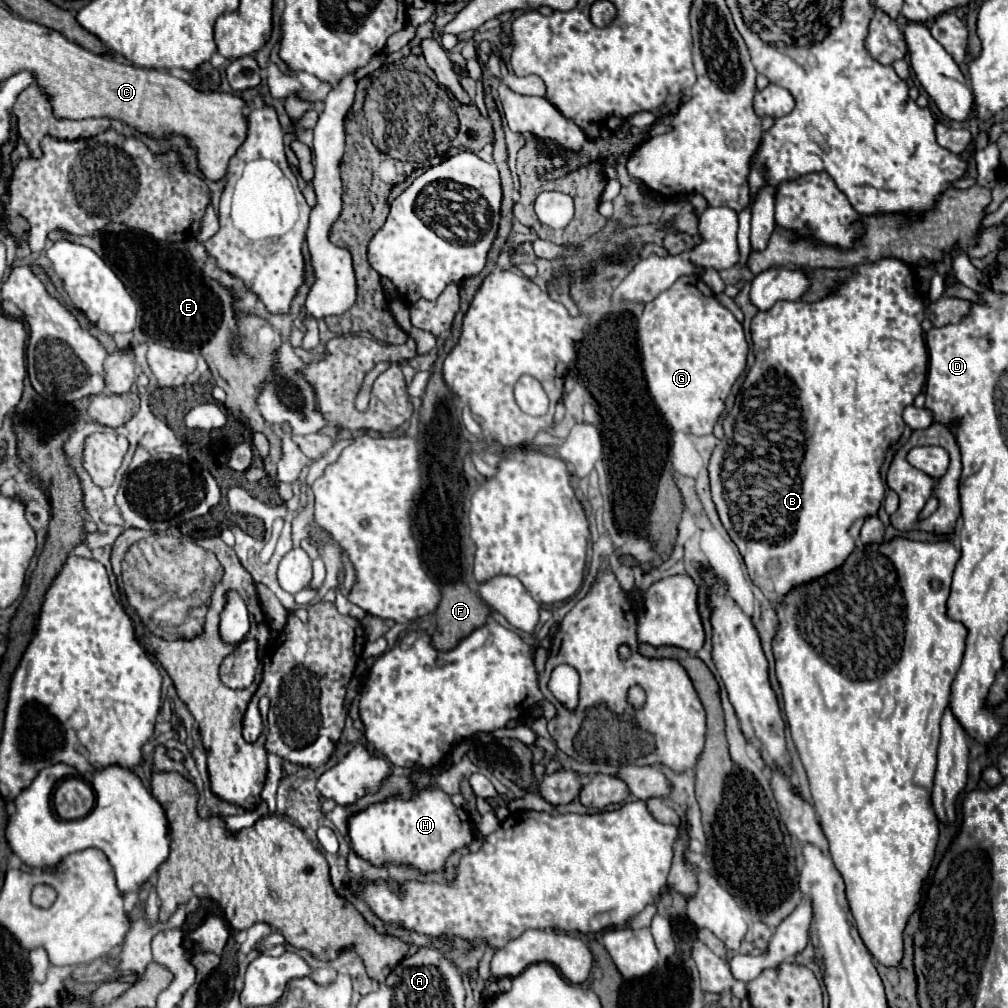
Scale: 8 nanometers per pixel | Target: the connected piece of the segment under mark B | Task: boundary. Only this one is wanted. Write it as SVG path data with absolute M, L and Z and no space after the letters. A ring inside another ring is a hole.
M882 258L872 264L856 266L852 270L852 276L844 278L826 298L822 298L818 302L806 304L800 300L794 300L794 302L780 300L770 310L758 312L752 318L752 346L754 346L756 362L750 368L750 372L746 374L746 380L742 384L742 392L738 394L730 414L722 422L724 438L720 440L720 444L712 452L708 474L710 474L710 494L712 494L712 502L718 510L718 516L722 520L726 532L730 534L732 542L738 546L750 580L764 592L764 596L770 602L780 604L780 596L784 596L784 592L788 592L788 588L792 588L792 584L800 584L800 580L812 580L812 576L822 576L824 572L832 572L832 568L836 568L836 564L842 564L844 558L850 556L864 520L878 512L878 508L884 500L884 484L882 484L882 476L880 476L882 462L886 458L888 448L904 432L906 424L902 420L902 410L914 402L914 396L918 396L924 386L928 352L922 344L922 320L924 320L924 302L922 302L920 292L916 296L914 270L898 258ZM736 418L744 418L744 422L756 422L756 428L760 428L760 430L776 430L776 452L784 452L784 470L780 472L780 476L778 476L778 468L772 466L772 480L754 480L758 484L748 484L748 492L758 494L758 496L748 496L748 492L744 496L730 496L726 492L720 492L720 460L724 460L724 448L728 448L728 444L732 444Z

